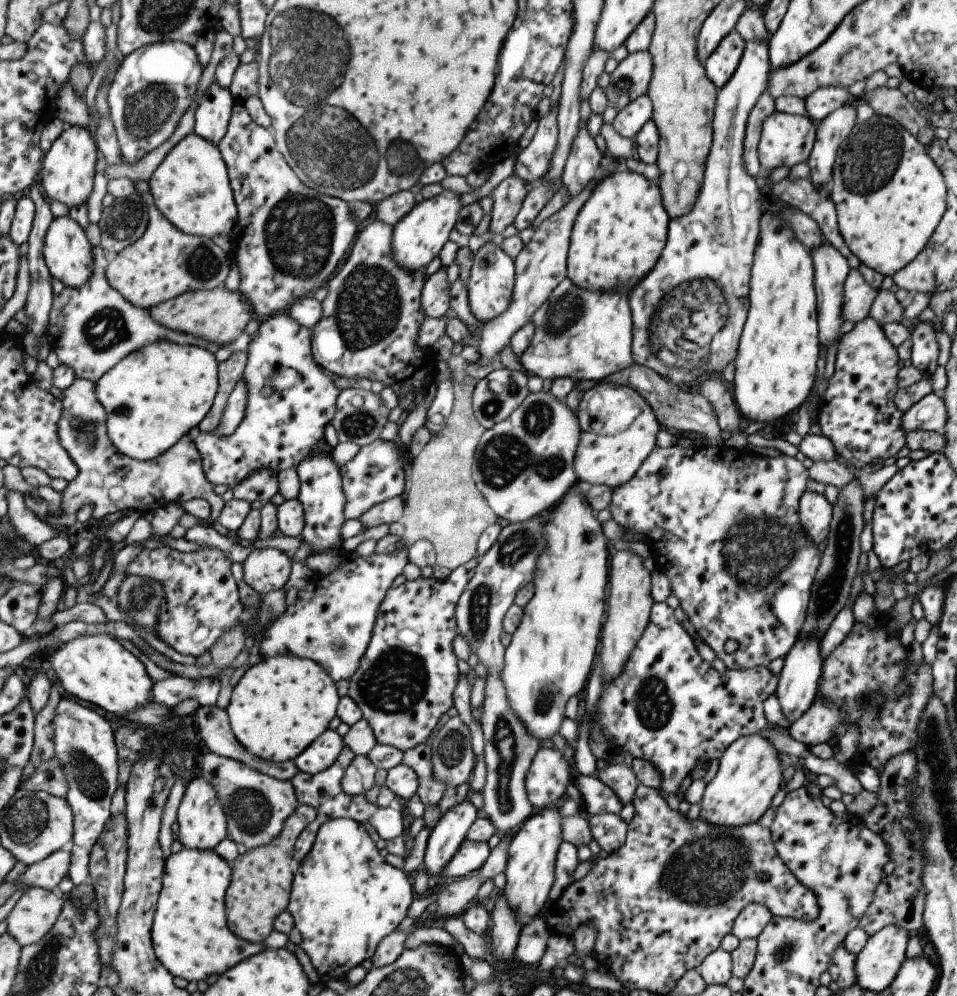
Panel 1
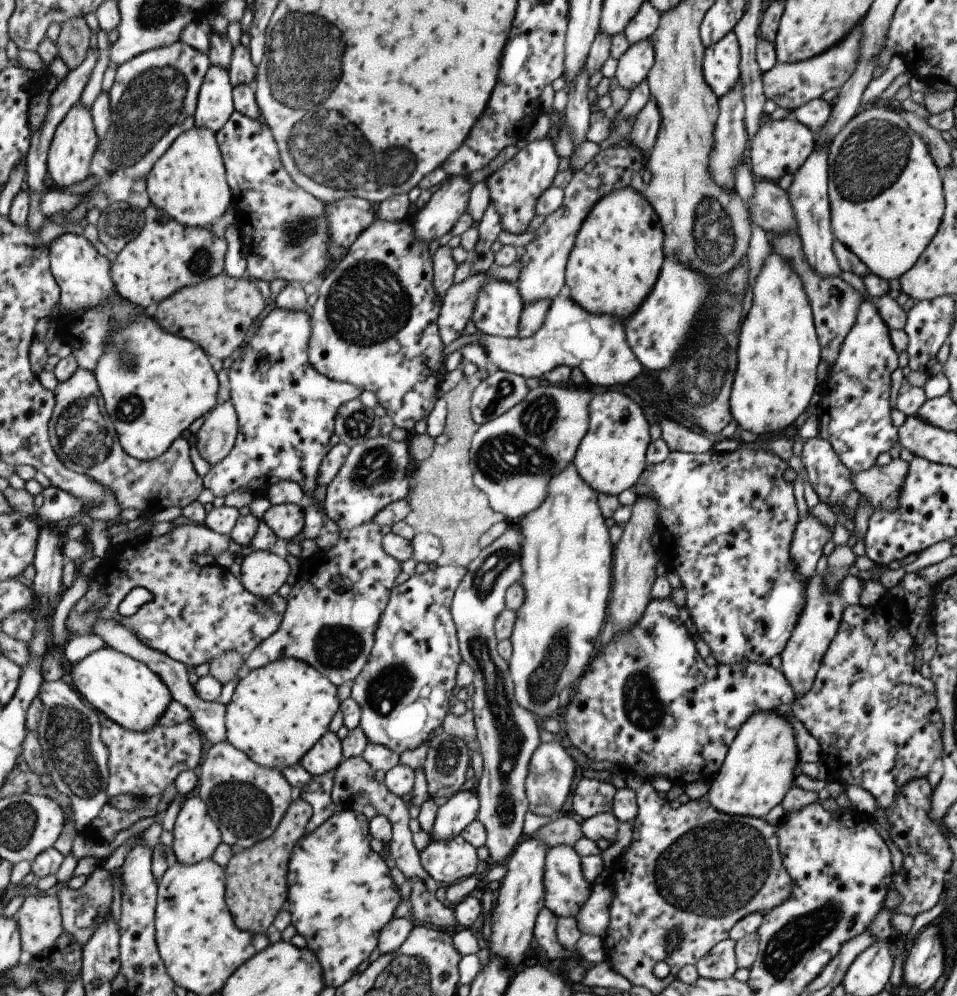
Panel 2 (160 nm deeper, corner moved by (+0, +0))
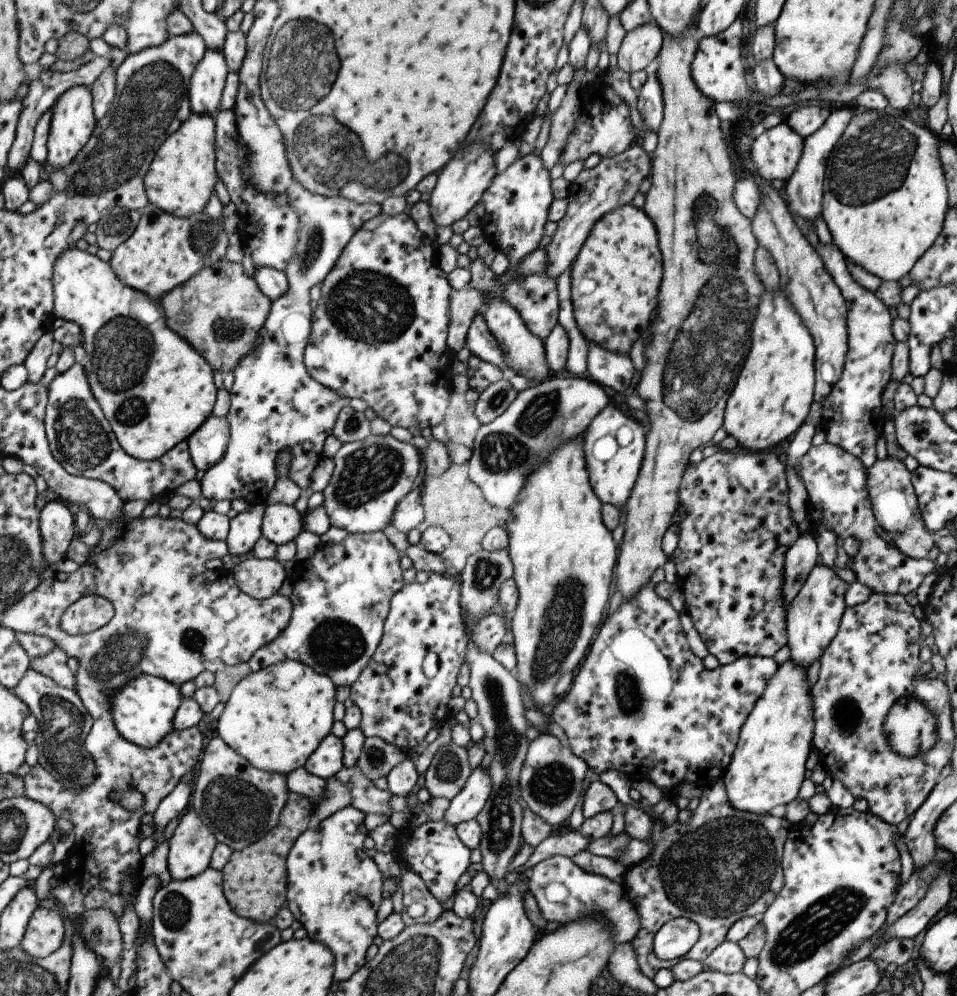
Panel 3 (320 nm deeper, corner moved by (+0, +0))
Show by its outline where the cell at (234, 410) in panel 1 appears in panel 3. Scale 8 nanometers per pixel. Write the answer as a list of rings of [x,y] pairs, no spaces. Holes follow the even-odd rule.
[[[214,414],[188,440],[193,462],[199,470],[209,470],[221,462],[231,438],[229,421]]]

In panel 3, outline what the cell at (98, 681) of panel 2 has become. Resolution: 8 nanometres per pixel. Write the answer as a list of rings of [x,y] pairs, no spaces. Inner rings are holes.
[[[141,675],[130,681],[112,700],[115,724],[128,741],[143,748],[155,748],[175,730],[174,720],[182,706],[181,690],[163,677]]]

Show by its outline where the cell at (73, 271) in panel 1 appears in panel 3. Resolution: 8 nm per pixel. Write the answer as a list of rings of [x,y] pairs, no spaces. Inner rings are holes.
[[[76,248],[67,251],[54,268],[54,297],[58,318],[82,328],[81,360],[91,390],[122,447],[132,457],[144,461],[161,459],[179,443],[188,441],[214,414],[218,389],[210,361],[167,324],[166,308],[160,299],[131,288],[119,278],[110,262],[103,262],[97,256]],[[113,384],[125,384],[125,388],[117,386],[117,390],[111,390]]]

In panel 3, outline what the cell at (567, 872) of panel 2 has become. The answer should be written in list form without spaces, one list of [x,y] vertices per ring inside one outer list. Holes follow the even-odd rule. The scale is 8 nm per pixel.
[[[552,856],[529,867],[526,875],[526,888],[535,898],[538,911],[544,922],[571,922],[581,918],[581,914],[599,912],[601,918],[613,926],[615,944],[633,941],[640,927],[640,918],[623,888],[604,876],[585,872],[564,856]]]

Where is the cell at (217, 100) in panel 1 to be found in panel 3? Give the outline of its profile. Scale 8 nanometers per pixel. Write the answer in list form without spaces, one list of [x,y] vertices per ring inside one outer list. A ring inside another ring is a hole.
[[[221,49],[206,50],[190,80],[190,103],[195,113],[209,113],[215,118],[221,110],[222,96],[230,71]]]

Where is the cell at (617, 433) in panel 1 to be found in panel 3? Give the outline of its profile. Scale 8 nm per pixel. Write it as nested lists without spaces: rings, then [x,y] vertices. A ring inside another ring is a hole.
[[[608,404],[597,416],[588,424],[585,432],[582,449],[585,456],[586,469],[588,470],[588,481],[595,496],[601,504],[608,504],[621,509],[625,504],[631,489],[633,488],[641,459],[643,458],[644,448],[644,429],[633,418],[629,419],[622,414],[616,407]],[[605,436],[613,436],[617,450],[611,458],[607,460],[597,460],[591,452],[591,446],[595,440],[601,440]]]

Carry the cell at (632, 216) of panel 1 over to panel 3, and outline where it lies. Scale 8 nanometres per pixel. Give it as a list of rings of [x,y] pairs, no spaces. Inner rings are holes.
[[[631,204],[623,205],[604,214],[591,229],[581,245],[570,274],[570,302],[577,328],[587,344],[629,357],[631,345],[644,334],[651,321],[651,312],[657,304],[661,282],[661,255],[653,224],[642,209]]]

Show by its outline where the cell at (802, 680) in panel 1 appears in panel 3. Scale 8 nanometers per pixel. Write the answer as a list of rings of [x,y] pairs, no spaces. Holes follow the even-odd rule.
[[[823,563],[816,564],[807,575],[795,598],[785,611],[786,644],[790,658],[806,670],[808,666],[825,650],[838,629],[840,618],[845,610],[844,592],[847,583],[837,577],[831,567]]]

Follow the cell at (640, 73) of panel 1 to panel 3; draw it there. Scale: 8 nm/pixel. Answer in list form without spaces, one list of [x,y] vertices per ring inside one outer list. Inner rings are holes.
[[[653,20],[626,32],[616,52],[617,66],[627,74],[645,68],[662,47],[661,32]]]

